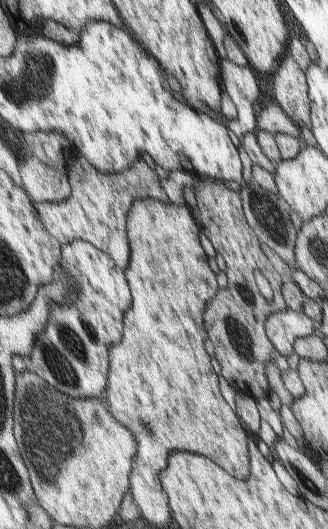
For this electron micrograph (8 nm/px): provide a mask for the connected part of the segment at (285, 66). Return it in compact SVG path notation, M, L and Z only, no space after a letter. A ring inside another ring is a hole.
M291 54L285 55L277 73L274 73L273 85L277 95L273 97L285 115L297 127L305 125L311 129L311 101L307 93L306 75Z

